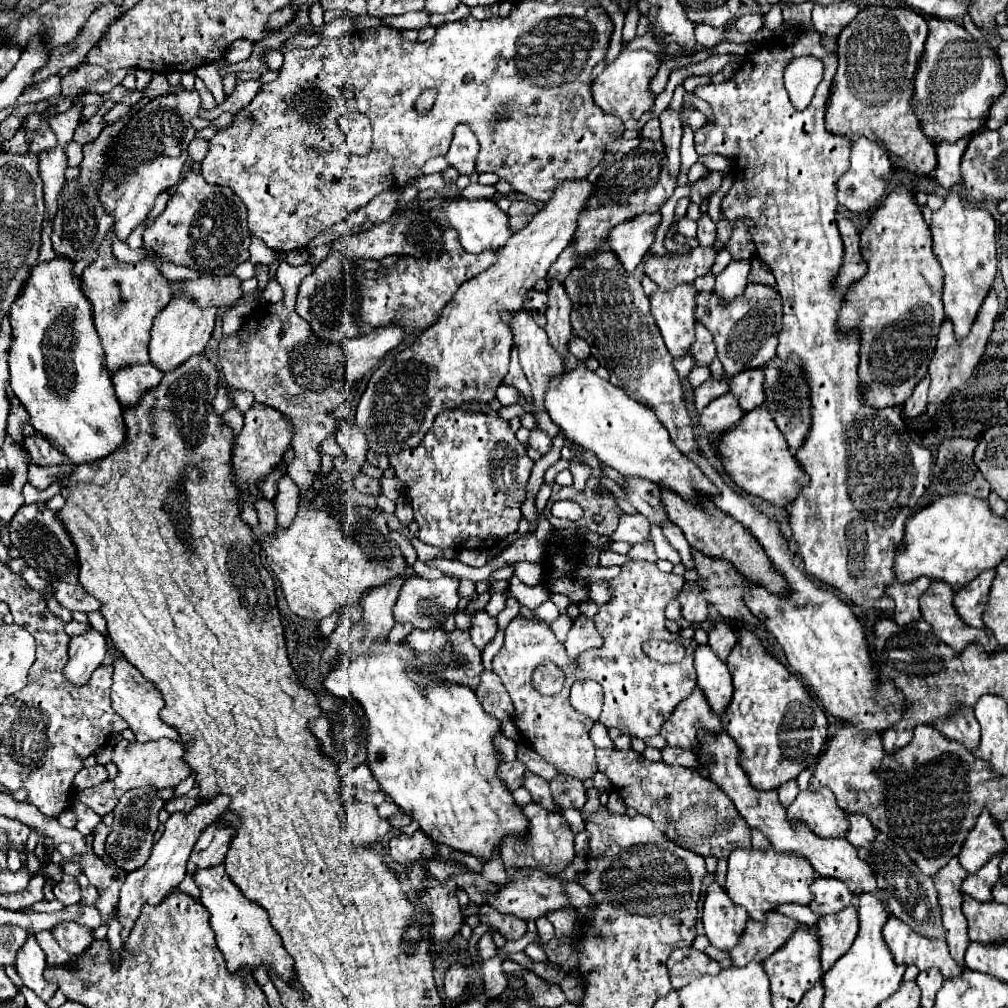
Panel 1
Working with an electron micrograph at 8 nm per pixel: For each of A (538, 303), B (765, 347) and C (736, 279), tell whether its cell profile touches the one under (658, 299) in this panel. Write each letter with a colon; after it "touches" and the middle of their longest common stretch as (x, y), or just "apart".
A: apart
B: touches (694, 308)
C: apart

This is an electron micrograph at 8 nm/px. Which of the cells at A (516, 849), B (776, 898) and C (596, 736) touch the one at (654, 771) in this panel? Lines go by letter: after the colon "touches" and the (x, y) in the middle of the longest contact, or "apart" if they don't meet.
A: apart
B: touches (736, 847)
C: touches (604, 748)

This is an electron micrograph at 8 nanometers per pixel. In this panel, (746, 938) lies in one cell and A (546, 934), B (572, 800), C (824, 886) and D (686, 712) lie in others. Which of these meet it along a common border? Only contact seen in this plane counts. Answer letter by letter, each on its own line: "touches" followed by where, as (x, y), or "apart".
A: apart
B: apart
C: apart
D: apart

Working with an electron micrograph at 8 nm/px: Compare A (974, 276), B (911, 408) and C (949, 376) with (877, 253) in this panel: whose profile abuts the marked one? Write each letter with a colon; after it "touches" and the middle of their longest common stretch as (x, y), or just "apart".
A: touches (941, 269)
B: touches (913, 389)
C: touches (935, 345)

